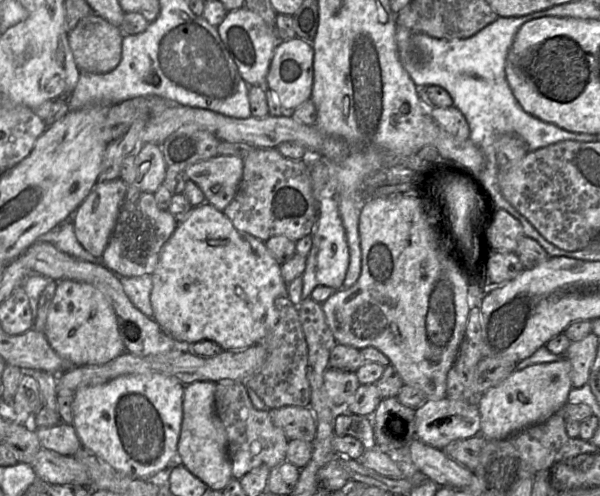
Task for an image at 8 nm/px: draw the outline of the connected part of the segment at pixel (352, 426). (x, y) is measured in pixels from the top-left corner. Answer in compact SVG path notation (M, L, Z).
M339 409L333 421L334 434L337 436L352 436L358 439L365 450L376 447L373 421L371 417L361 416Z

